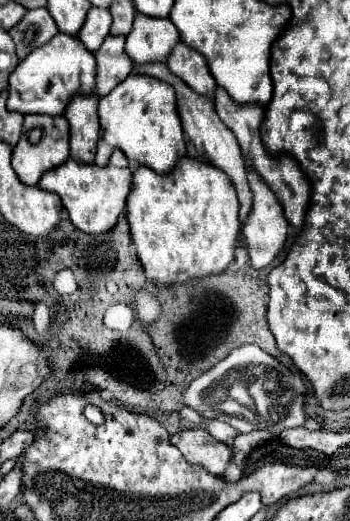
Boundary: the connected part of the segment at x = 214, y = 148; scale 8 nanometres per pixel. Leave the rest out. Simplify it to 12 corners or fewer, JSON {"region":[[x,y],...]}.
{"region":[[161,62],[135,72],[175,88],[183,132],[201,158],[229,174],[237,188],[239,220],[251,190],[237,138],[213,100],[193,92]]}

